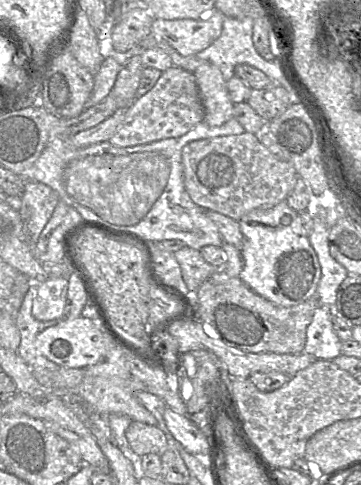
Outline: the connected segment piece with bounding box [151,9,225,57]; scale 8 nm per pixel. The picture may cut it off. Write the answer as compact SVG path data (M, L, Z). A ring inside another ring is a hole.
M214 9L200 19L154 19L151 34L161 38L182 56L195 56L220 36L224 17Z

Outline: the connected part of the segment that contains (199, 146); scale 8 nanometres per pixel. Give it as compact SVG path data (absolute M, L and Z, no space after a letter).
M244 132L195 140L182 149L183 181L192 201L239 221L254 209L273 207L294 189L298 174L288 161L280 161L261 143L260 135Z

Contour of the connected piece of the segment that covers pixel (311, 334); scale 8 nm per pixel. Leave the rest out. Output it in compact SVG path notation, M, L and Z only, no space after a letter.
M329 307L315 310L306 330L303 352L330 361L341 354L341 340L333 330Z

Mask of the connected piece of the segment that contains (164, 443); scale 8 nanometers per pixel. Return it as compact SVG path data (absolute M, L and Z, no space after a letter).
M132 421L125 434L130 447L139 456L146 454L161 456L169 449L168 439L157 425Z

